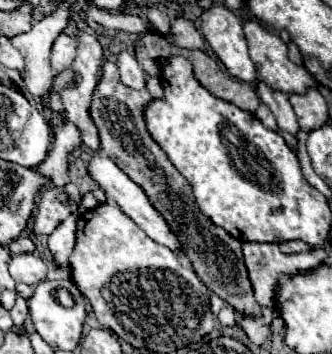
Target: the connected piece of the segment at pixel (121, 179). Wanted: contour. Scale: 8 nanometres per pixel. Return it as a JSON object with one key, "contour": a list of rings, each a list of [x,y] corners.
{"contour":[[[96,152],[92,156],[90,164],[88,164],[88,172],[98,182],[98,186],[106,192],[106,196],[112,198],[112,200],[116,200],[116,204],[124,210],[124,214],[130,216],[154,242],[170,248],[172,252],[176,252],[180,256],[184,254],[182,252],[182,246],[180,246],[180,240],[176,238],[176,234],[172,234],[172,230],[168,230],[168,222],[164,222],[164,216],[152,206],[152,202],[148,202],[148,196],[144,194],[144,190],[140,190],[140,186],[136,186],[136,182],[132,182],[108,156]]]}

